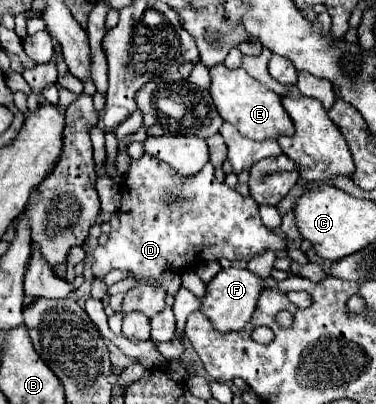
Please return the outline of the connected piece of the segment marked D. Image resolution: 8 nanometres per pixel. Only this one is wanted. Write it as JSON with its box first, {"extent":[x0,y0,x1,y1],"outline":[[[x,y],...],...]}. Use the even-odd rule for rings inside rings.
{"extent":[91,153,287,317],"outline":[[[143,153],[139,159],[129,161],[119,191],[119,229],[111,231],[109,241],[97,245],[91,257],[95,277],[105,277],[109,271],[121,269],[139,281],[137,287],[125,293],[123,311],[145,311],[147,317],[161,311],[167,291],[159,283],[159,277],[167,271],[179,273],[221,257],[237,261],[267,249],[283,251],[287,247],[281,235],[263,225],[259,205],[251,197],[243,197],[215,179],[211,163],[203,171],[183,177],[167,163]]]}

